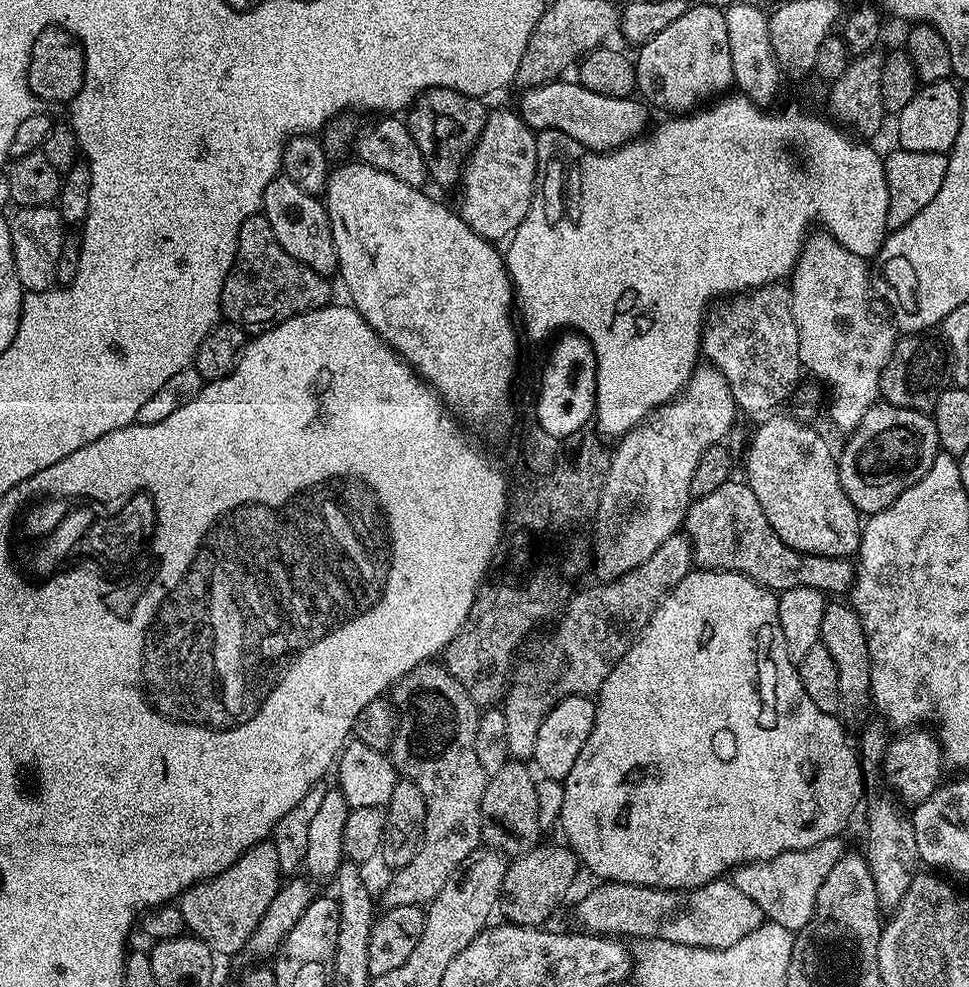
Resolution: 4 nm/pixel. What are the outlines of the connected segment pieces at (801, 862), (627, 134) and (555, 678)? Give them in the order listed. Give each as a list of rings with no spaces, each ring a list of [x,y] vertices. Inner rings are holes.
[[[831,836],[826,838],[826,842],[818,842],[818,846],[810,846],[806,850],[783,852],[769,860],[742,864],[731,873],[730,879],[742,894],[756,903],[771,923],[786,926],[786,930],[795,934],[810,922],[816,910],[818,890],[822,882],[826,882],[826,874],[834,870],[834,862],[841,858],[840,842],[840,836]]]
[[[568,78],[551,80],[548,84],[540,84],[536,88],[523,89],[519,95],[520,117],[533,130],[558,130],[574,138],[574,142],[595,152],[613,152],[630,140],[639,140],[650,128],[650,108],[647,103],[632,96],[598,94],[594,90],[586,90],[586,86],[579,82],[572,81],[571,84]]]
[[[687,535],[666,538],[642,566],[634,566],[622,578],[600,582],[569,599],[560,625],[540,644],[540,653],[515,669],[514,679],[502,701],[506,722],[506,746],[509,757],[521,762],[532,760],[534,742],[542,718],[562,698],[592,696],[599,693],[602,682],[630,650],[640,632],[647,626],[654,610],[693,571],[692,544]]]

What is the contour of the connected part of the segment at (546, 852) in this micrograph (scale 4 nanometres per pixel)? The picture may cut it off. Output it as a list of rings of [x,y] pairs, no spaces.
[[[541,842],[535,848],[517,855],[509,863],[498,905],[499,911],[504,911],[503,919],[507,923],[521,924],[527,928],[547,925],[547,920],[555,914],[560,900],[567,898],[568,891],[576,880],[576,871],[581,871],[582,865],[567,843],[559,843]]]

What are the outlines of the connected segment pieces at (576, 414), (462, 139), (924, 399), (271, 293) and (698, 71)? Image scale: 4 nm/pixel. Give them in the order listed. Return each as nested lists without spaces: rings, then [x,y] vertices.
[[[561,331],[551,344],[552,353],[540,376],[534,423],[542,426],[545,436],[553,436],[558,442],[564,442],[567,436],[576,436],[587,424],[593,423],[598,411],[600,367],[596,365],[596,347],[581,332]]]
[[[429,88],[421,92],[407,109],[406,123],[418,150],[424,159],[424,167],[434,181],[444,188],[461,183],[464,165],[472,154],[472,147],[488,121],[489,105],[478,96],[467,96],[449,88]]]
[[[904,334],[896,341],[892,357],[880,375],[880,396],[883,403],[915,412],[931,413],[938,398],[949,387],[948,360],[950,356],[939,339],[931,340],[928,334]]]
[[[257,214],[246,218],[242,230],[238,230],[236,257],[224,279],[220,310],[227,323],[236,324],[246,334],[259,334],[286,322],[286,318],[327,308],[334,300],[328,284],[331,283],[310,270],[310,266],[298,262],[298,258],[290,258],[290,254],[278,246],[270,222],[263,214]]]
[[[693,3],[682,18],[670,22],[662,34],[654,34],[654,38],[639,45],[637,52],[640,53],[634,56],[636,86],[639,95],[653,109],[665,108],[668,114],[688,114],[733,87],[735,76],[726,18],[724,12],[714,6]]]

